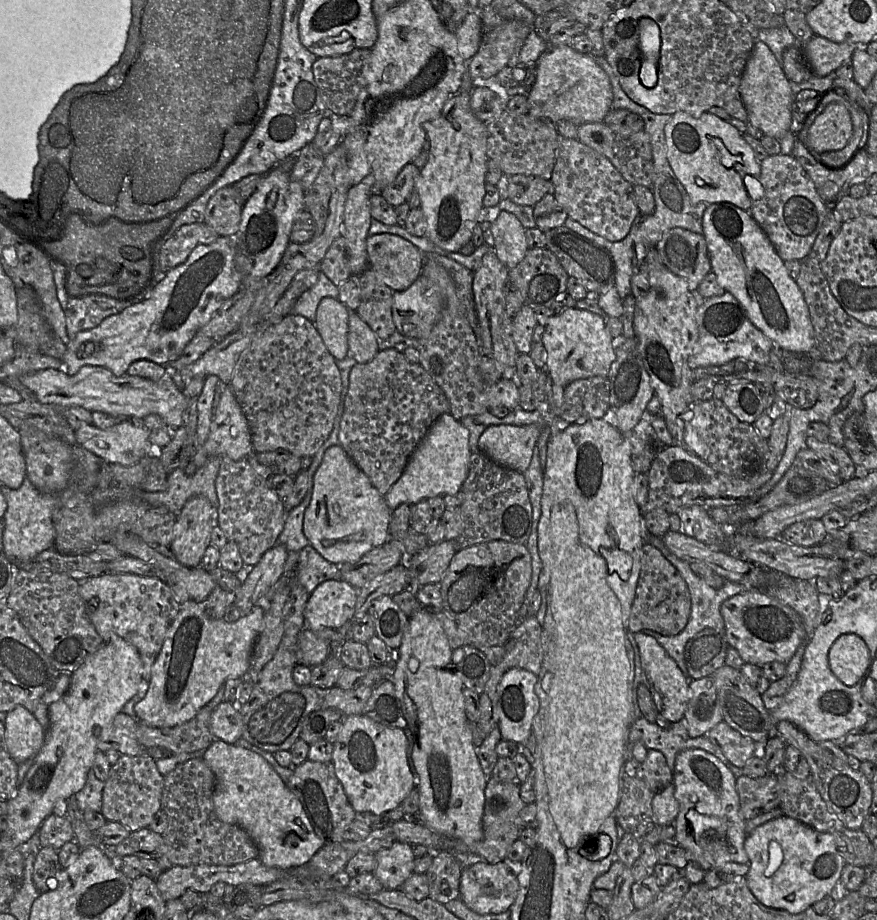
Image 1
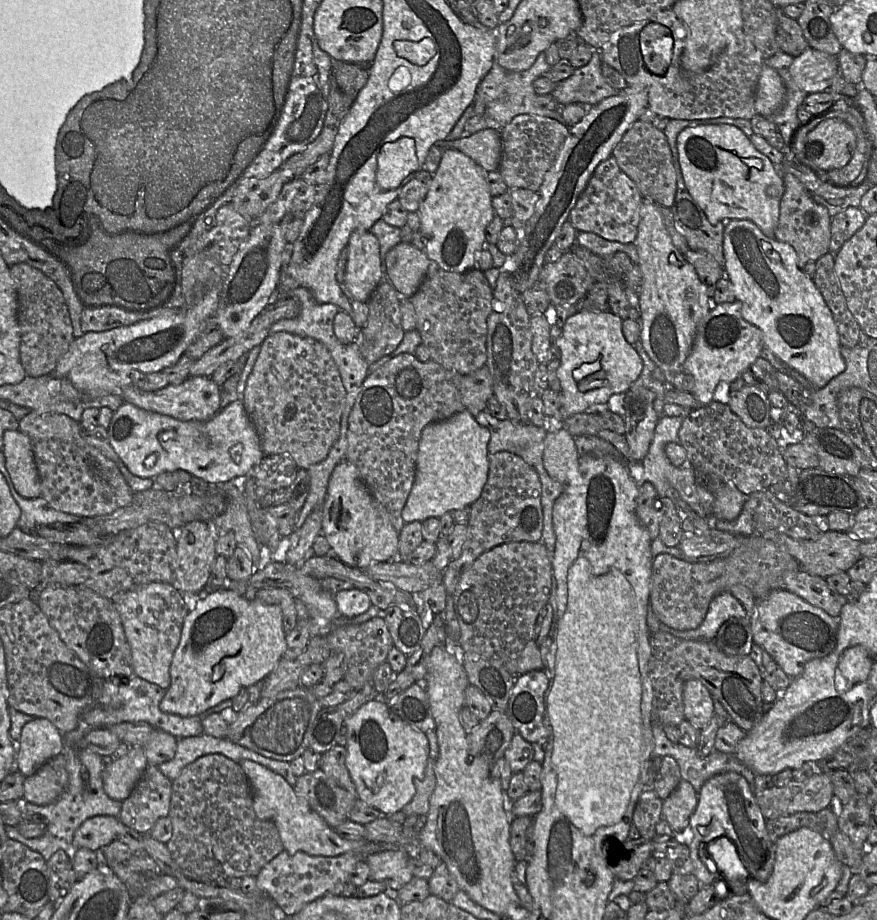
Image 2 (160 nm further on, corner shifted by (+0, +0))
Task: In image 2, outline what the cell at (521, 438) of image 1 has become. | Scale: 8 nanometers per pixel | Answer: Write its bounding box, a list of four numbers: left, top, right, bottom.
[555,311,643,419]

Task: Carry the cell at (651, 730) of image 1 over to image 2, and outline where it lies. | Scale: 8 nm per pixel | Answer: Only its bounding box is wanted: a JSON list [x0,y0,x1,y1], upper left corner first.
[652,721,755,793]

